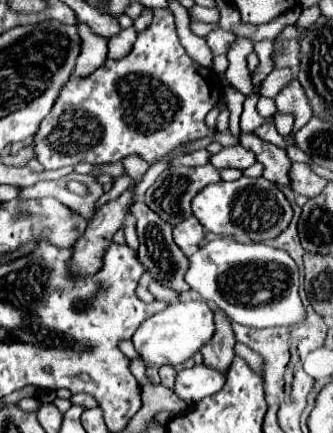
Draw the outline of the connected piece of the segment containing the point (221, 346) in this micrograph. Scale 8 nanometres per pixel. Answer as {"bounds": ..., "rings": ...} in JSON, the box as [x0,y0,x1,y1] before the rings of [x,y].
{"bounds":[201,308,237,372],"rings":[[[215,308],[213,312],[215,312],[215,334],[213,334],[211,342],[207,342],[201,348],[201,354],[203,354],[207,366],[225,372],[235,358],[233,348],[235,348],[237,340],[235,340],[235,332],[231,328],[229,318],[219,308]]]}

